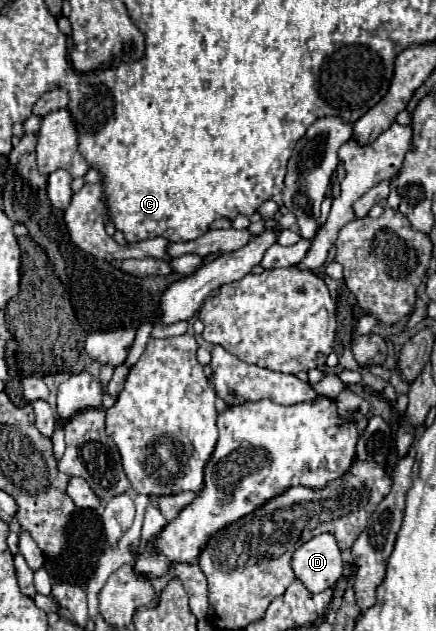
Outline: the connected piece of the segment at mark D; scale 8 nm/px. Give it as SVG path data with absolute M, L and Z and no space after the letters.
M322 533L306 541L294 553L292 569L312 593L322 593L324 589L334 587L344 573L344 561L334 535Z

